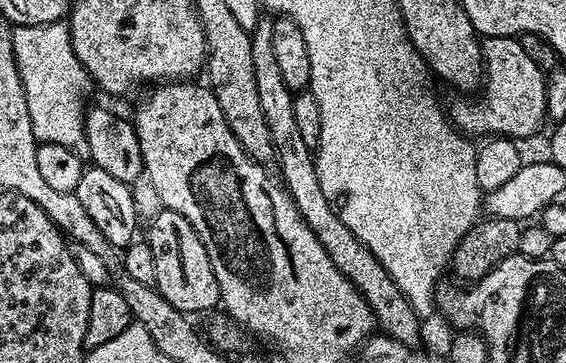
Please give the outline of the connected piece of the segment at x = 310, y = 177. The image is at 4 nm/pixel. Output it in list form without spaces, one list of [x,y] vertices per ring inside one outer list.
[[[270,17],[263,18],[256,24],[255,30],[250,31],[253,44],[253,73],[257,79],[257,96],[261,100],[261,112],[265,112],[265,124],[269,124],[269,136],[273,136],[277,167],[283,173],[282,185],[291,194],[295,206],[301,212],[303,222],[309,224],[313,236],[321,240],[321,248],[329,252],[329,260],[337,264],[339,271],[361,292],[361,296],[369,304],[375,317],[375,325],[393,340],[404,342],[406,346],[415,346],[419,338],[421,319],[413,312],[409,300],[393,284],[393,276],[381,268],[381,260],[345,228],[341,216],[325,200],[325,192],[321,192],[321,180],[317,180],[317,168],[313,148],[301,140],[301,131],[297,128],[297,119],[293,117],[293,100],[295,94],[285,84],[281,71],[277,65],[275,50],[273,49],[273,21]]]

